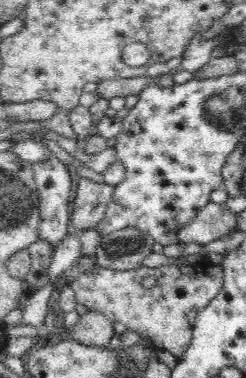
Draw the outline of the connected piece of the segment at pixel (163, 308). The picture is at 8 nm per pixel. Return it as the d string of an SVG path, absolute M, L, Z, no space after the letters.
M220 262L197 269L168 264L154 269L141 265L136 269L116 271L110 267L96 266L91 272L71 281L69 285L75 291L77 303L84 305L88 312L98 312L113 322L123 323L130 331L134 331L142 338L150 339L154 351L168 352L179 362L186 357L186 351L191 345L196 314L217 296L223 286L223 275Z

